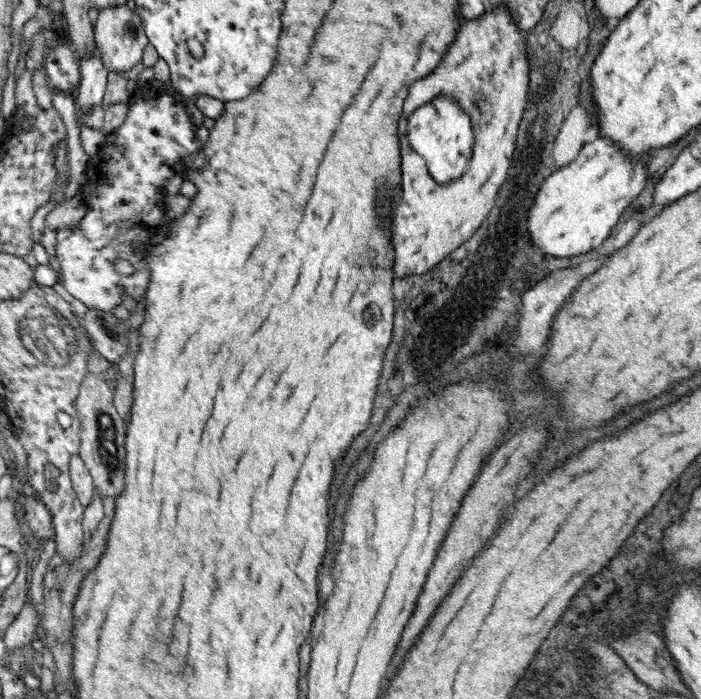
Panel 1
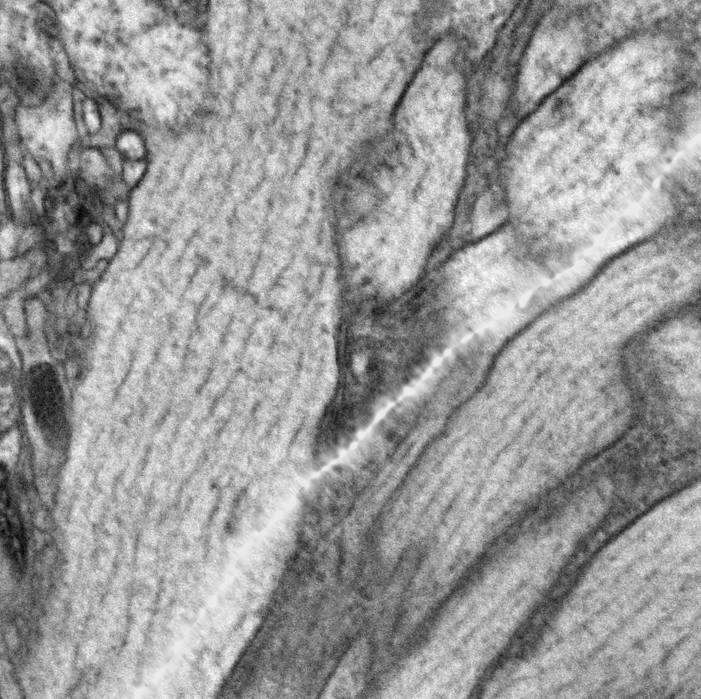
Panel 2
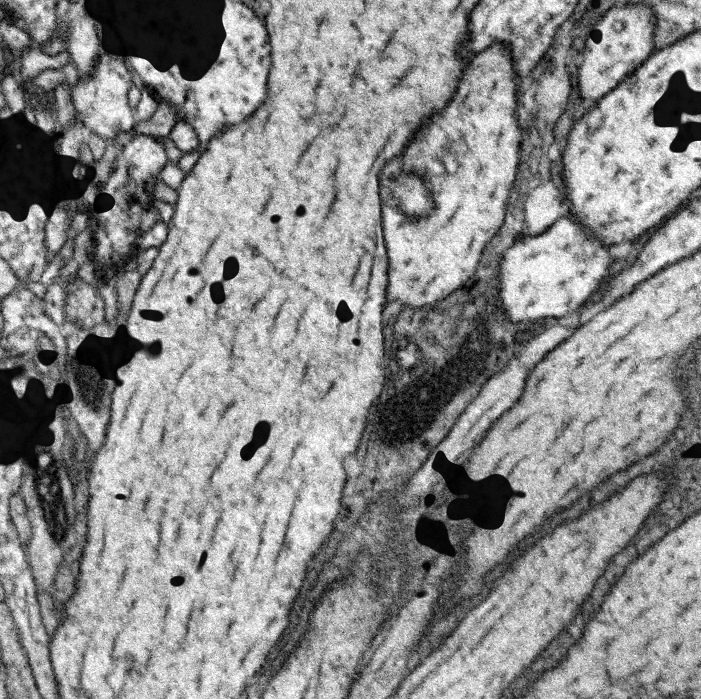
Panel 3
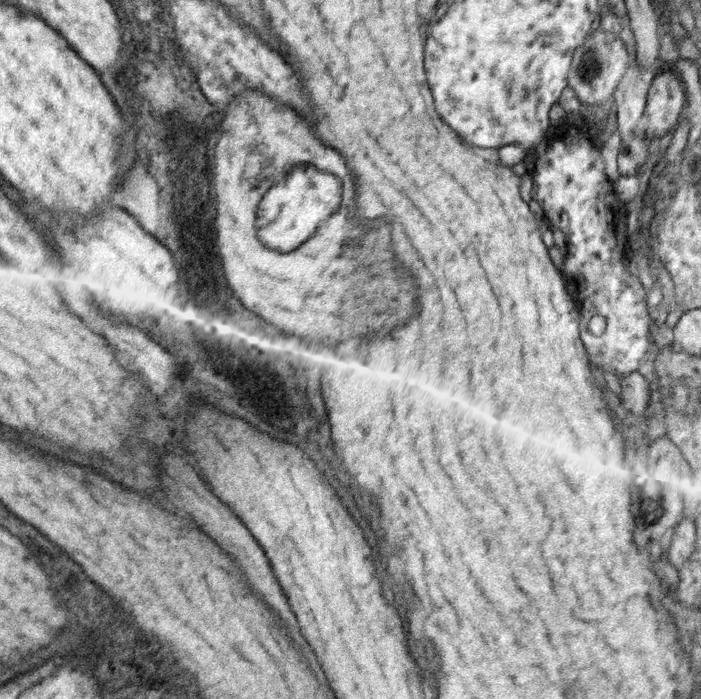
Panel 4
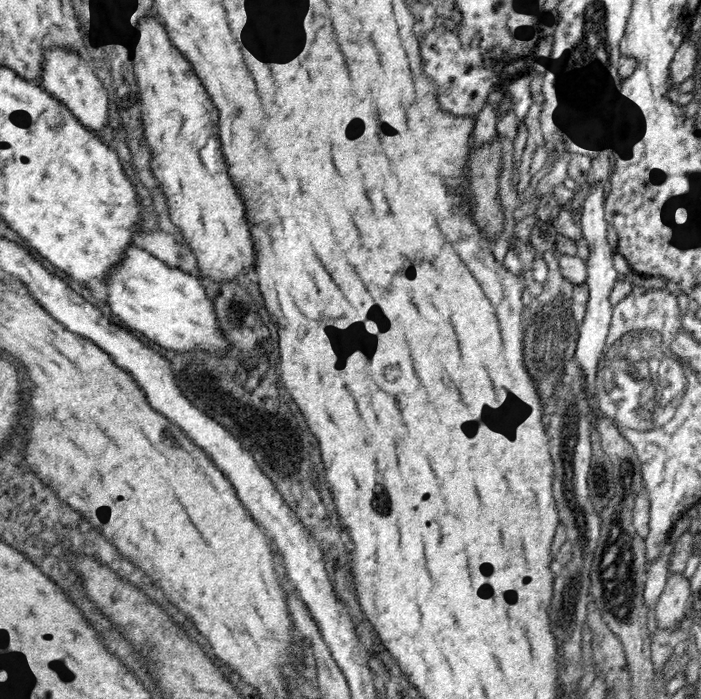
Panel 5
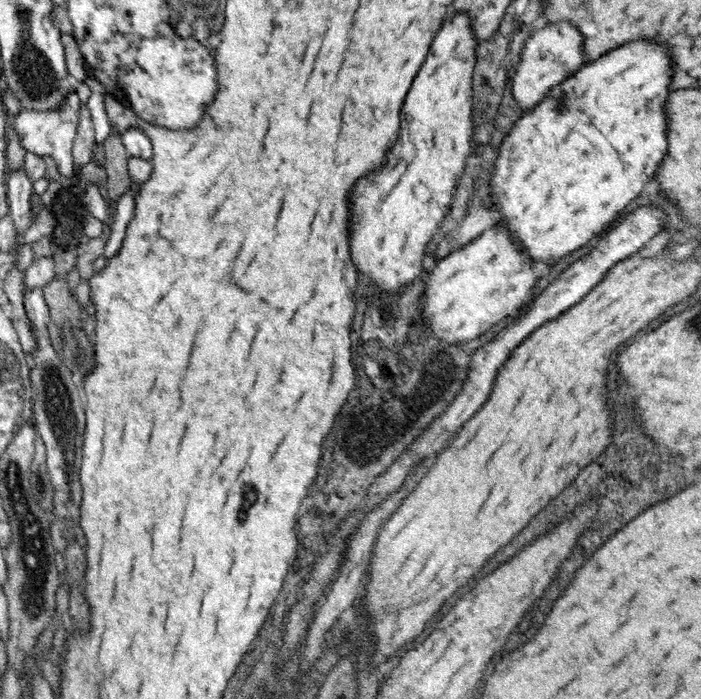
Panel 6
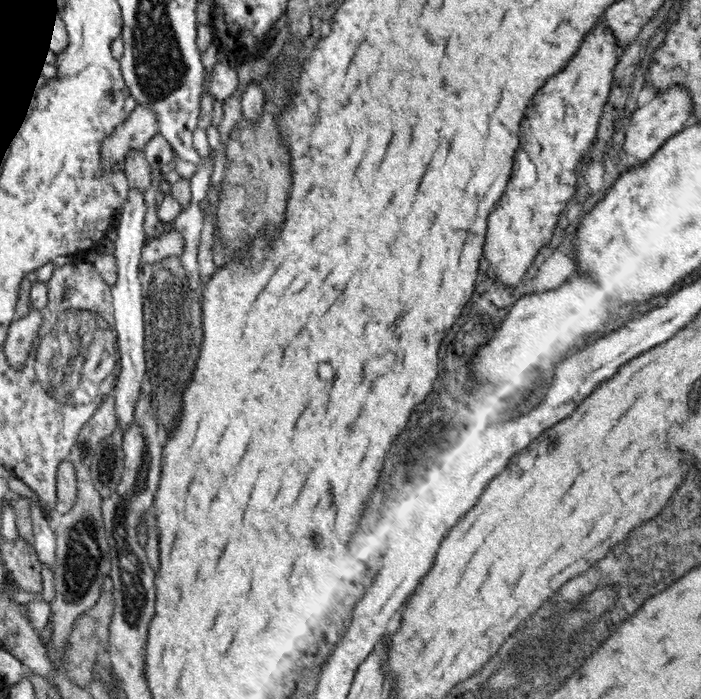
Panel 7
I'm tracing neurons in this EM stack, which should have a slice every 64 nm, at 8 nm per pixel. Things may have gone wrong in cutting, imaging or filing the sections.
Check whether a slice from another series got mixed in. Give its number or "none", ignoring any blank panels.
none

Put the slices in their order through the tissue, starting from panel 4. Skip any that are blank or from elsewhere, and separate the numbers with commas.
4, 1, 3, 2, 6, 5, 7

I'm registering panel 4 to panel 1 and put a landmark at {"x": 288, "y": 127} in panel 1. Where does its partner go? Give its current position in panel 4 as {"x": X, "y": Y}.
{"x": 452, "y": 174}

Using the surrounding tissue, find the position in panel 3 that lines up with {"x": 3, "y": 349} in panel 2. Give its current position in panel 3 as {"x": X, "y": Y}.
{"x": 50, "y": 333}

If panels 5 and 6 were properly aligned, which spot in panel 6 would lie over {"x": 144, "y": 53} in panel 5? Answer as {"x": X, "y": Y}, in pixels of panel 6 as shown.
{"x": 469, "y": 37}

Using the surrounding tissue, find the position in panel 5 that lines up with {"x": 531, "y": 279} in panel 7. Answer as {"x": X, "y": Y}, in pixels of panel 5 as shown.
{"x": 194, "y": 264}

